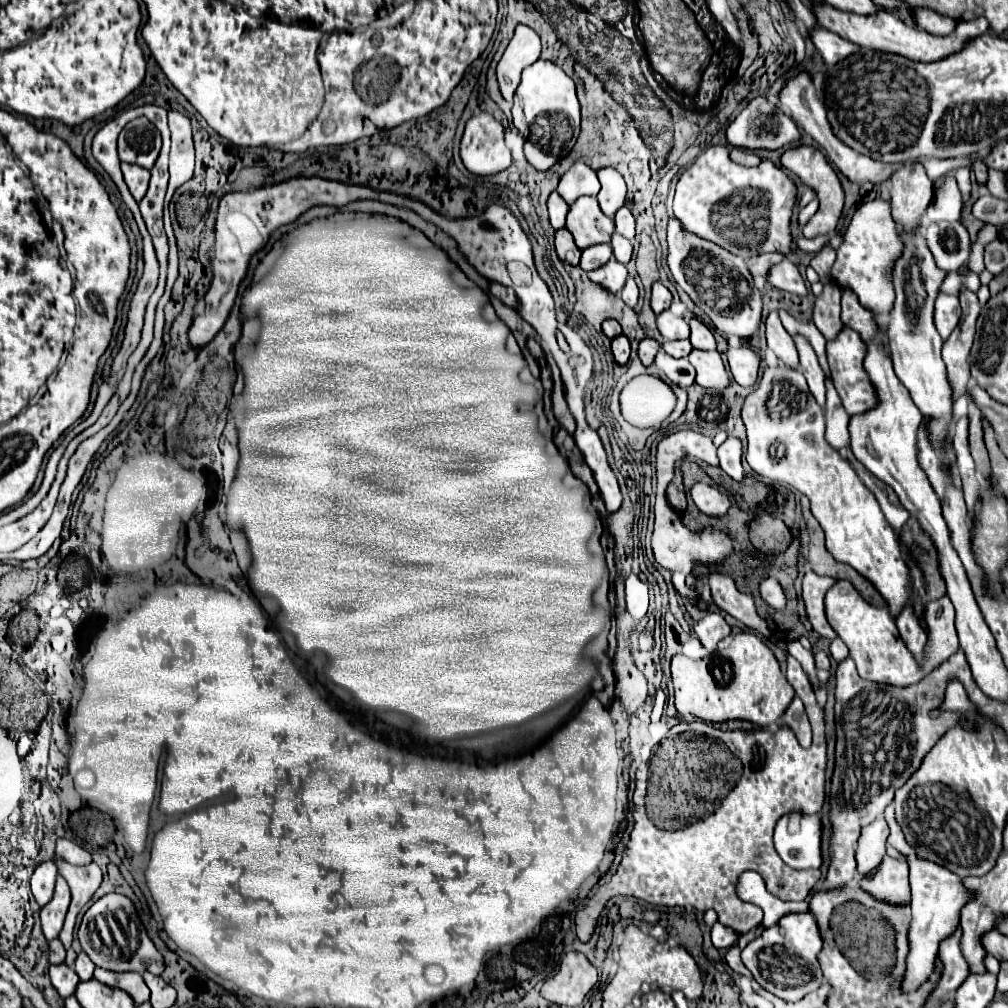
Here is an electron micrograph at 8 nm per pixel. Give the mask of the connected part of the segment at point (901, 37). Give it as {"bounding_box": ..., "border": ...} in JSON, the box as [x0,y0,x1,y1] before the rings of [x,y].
{"bounding_box":[812,3,988,61],"border":[[[822,3],[822,7],[818,7],[818,11],[812,11],[818,25],[822,25],[824,29],[840,35],[842,39],[848,39],[856,45],[862,45],[866,49],[876,49],[876,51],[890,51],[890,53],[898,53],[902,57],[908,57],[912,61],[938,61],[954,51],[960,51],[962,45],[966,41],[970,41],[972,37],[984,35],[988,31],[988,23],[986,19],[978,17],[974,21],[960,21],[956,31],[948,37],[940,37],[940,35],[930,35],[928,31],[918,31],[910,25],[904,25],[902,21],[898,21],[894,15],[888,15],[886,11],[878,11],[878,15],[856,15],[856,13],[846,13],[846,11],[838,11],[826,3]]]}

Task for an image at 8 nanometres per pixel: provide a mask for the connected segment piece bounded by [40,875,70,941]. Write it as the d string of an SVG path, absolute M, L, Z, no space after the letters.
M60 875L56 877L56 889L54 889L54 897L50 899L50 903L46 903L40 911L40 919L42 919L42 931L46 935L46 939L54 939L58 937L66 911L70 905L70 887L66 883L66 879L62 879Z

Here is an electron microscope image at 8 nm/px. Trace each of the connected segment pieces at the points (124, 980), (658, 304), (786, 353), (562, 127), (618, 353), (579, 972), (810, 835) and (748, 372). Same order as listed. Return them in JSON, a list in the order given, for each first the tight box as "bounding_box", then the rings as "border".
[{"bounding_box":[94,967,150,1005],"border":[[[96,967],[94,979],[106,985],[124,989],[134,999],[136,1005],[142,1005],[150,999],[150,991],[140,973],[116,973],[116,971],[106,971],[104,967]]]},{"bounding_box":[652,283,672,315],"border":[[[654,283],[652,285],[652,309],[660,315],[662,311],[670,307],[670,301],[672,301],[670,291],[662,283]]]},{"bounding_box":[766,311,800,369],"border":[[[772,311],[766,319],[766,339],[768,339],[768,347],[770,351],[774,351],[778,355],[778,359],[782,359],[782,363],[790,369],[798,369],[800,361],[798,361],[798,351],[794,347],[792,337],[786,333],[780,317],[776,311]]]},{"bounding_box":[512,59,580,171],"border":[[[538,59],[534,65],[522,71],[522,81],[514,95],[512,117],[516,129],[526,139],[524,155],[528,163],[538,171],[548,171],[556,161],[566,157],[580,131],[580,105],[576,99],[574,81],[552,61]]]},{"bounding_box":[612,335,630,365],"border":[[[618,335],[616,339],[612,339],[612,353],[618,365],[626,365],[628,357],[630,357],[630,341],[626,335]]]},{"bounding_box":[540,950,598,1007],"border":[[[568,950],[561,960],[562,967],[556,975],[549,976],[544,981],[540,995],[556,1005],[576,1007],[596,985],[598,973],[596,967],[580,952]]]},{"bounding_box":[774,815,820,869],"border":[[[784,815],[774,829],[774,847],[782,861],[794,869],[818,869],[820,859],[820,817]]]},{"bounding_box":[728,347,760,387],"border":[[[730,347],[728,349],[728,363],[732,377],[742,387],[752,387],[758,379],[760,357],[750,347]]]}]

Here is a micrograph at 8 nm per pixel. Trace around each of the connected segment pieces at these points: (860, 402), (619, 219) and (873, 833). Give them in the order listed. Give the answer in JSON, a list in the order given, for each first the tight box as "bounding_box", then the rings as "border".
[{"bounding_box":[826,327,878,415],"border":[[[842,327],[842,331],[838,333],[836,339],[828,341],[826,345],[826,351],[828,351],[828,363],[830,363],[830,371],[832,371],[832,381],[834,381],[834,387],[842,399],[842,405],[846,411],[850,411],[850,415],[856,415],[856,413],[864,413],[864,411],[870,411],[878,405],[878,395],[870,383],[870,377],[866,375],[866,369],[862,369],[862,363],[864,363],[864,357],[866,357],[866,343],[864,339],[850,327]]]},{"bounding_box":[616,207,634,241],"border":[[[626,207],[616,213],[616,231],[630,241],[634,239],[634,215]]]},{"bounding_box":[856,819,888,875],"border":[[[876,819],[868,827],[862,829],[858,847],[856,847],[856,861],[858,861],[858,875],[866,875],[876,869],[886,855],[886,839],[888,839],[888,823],[886,819]]]}]

